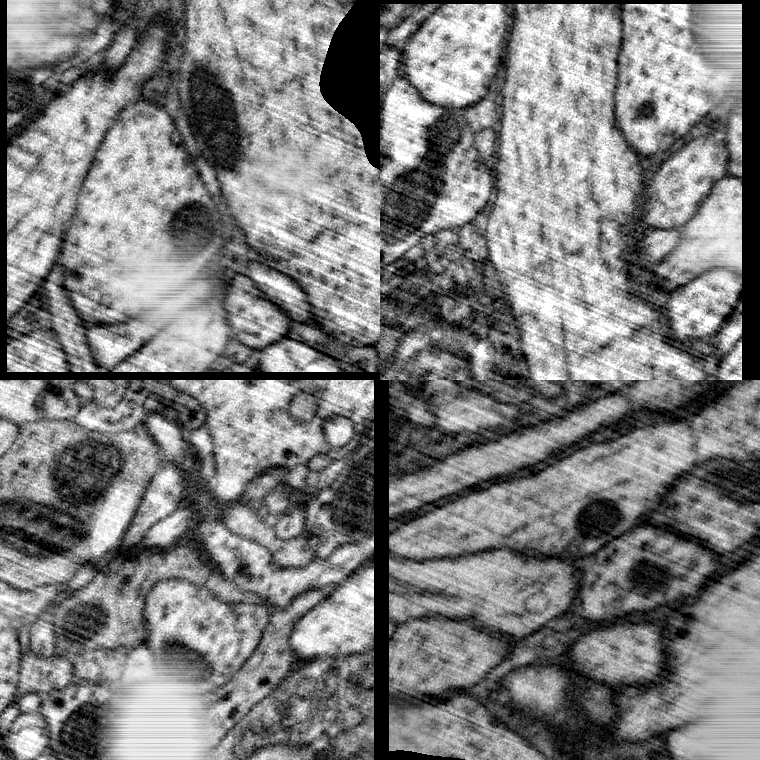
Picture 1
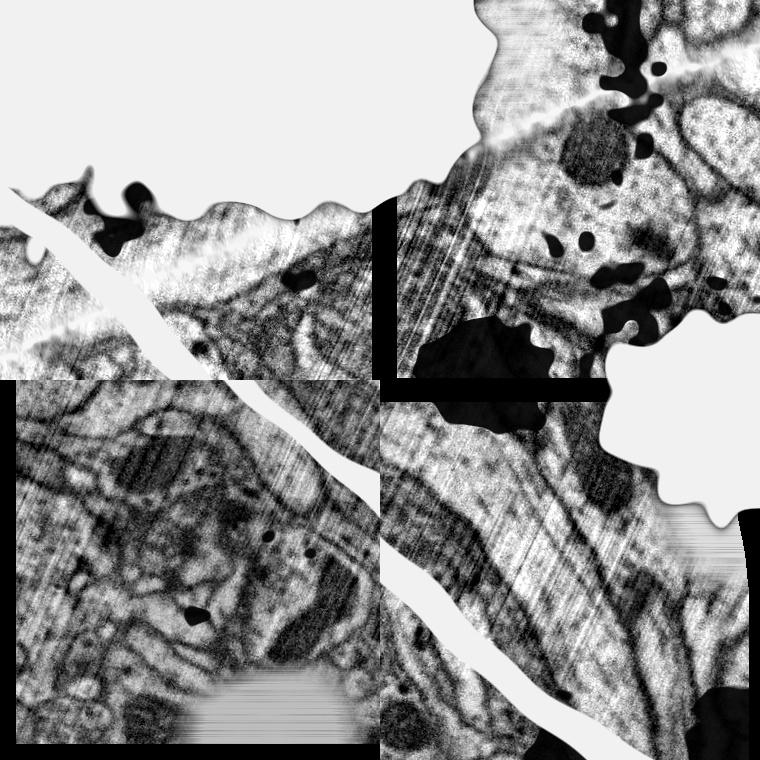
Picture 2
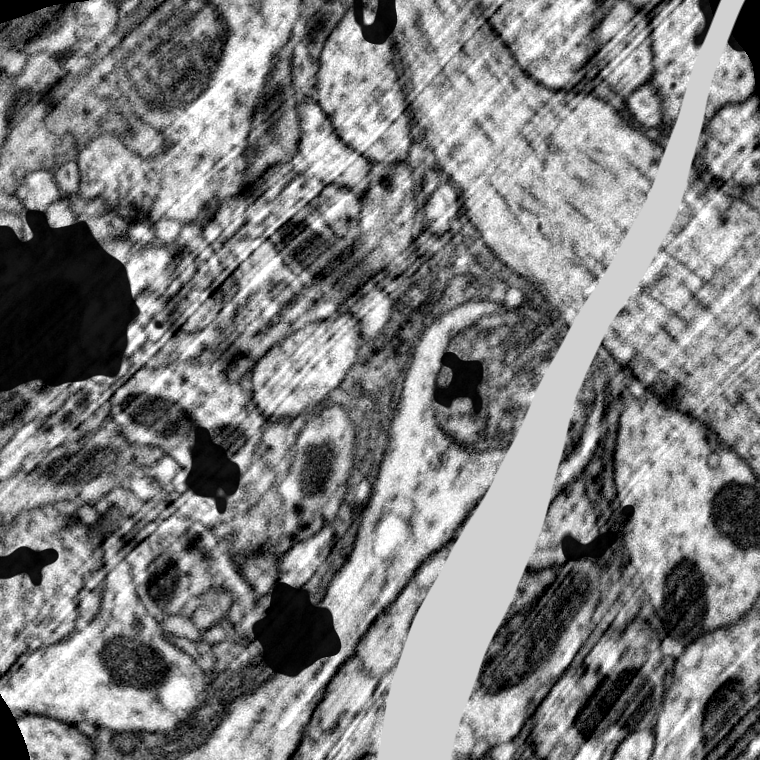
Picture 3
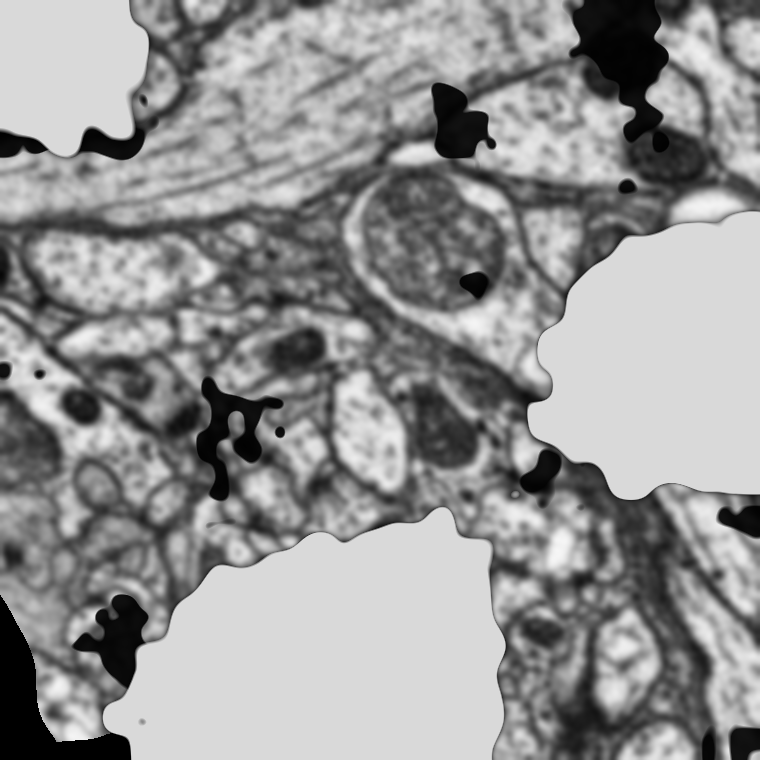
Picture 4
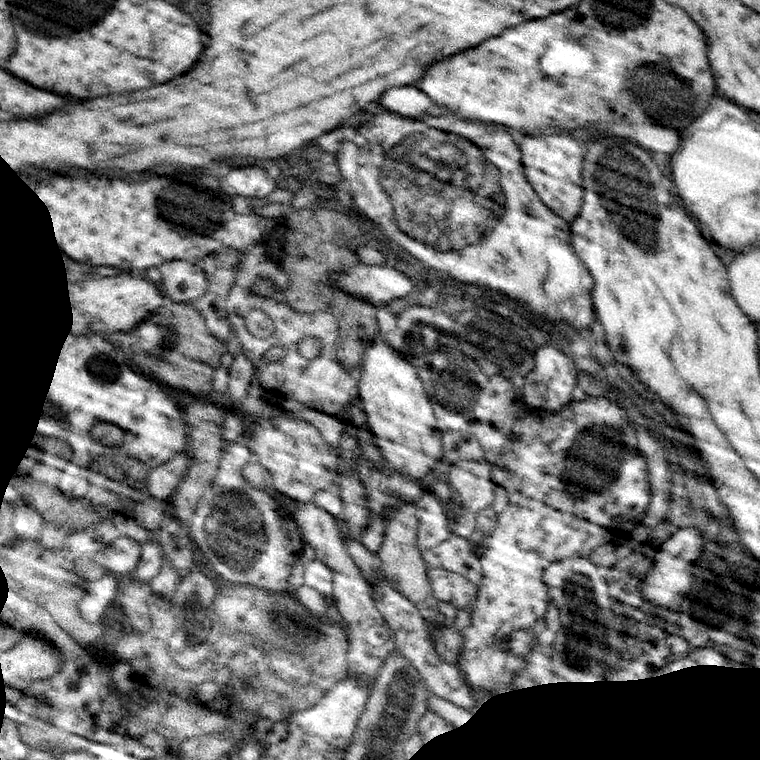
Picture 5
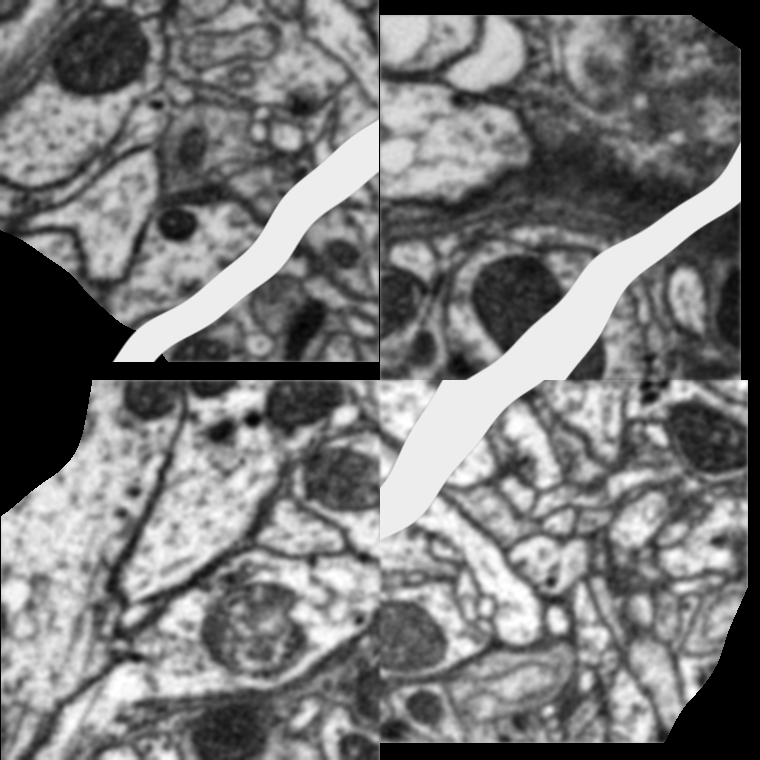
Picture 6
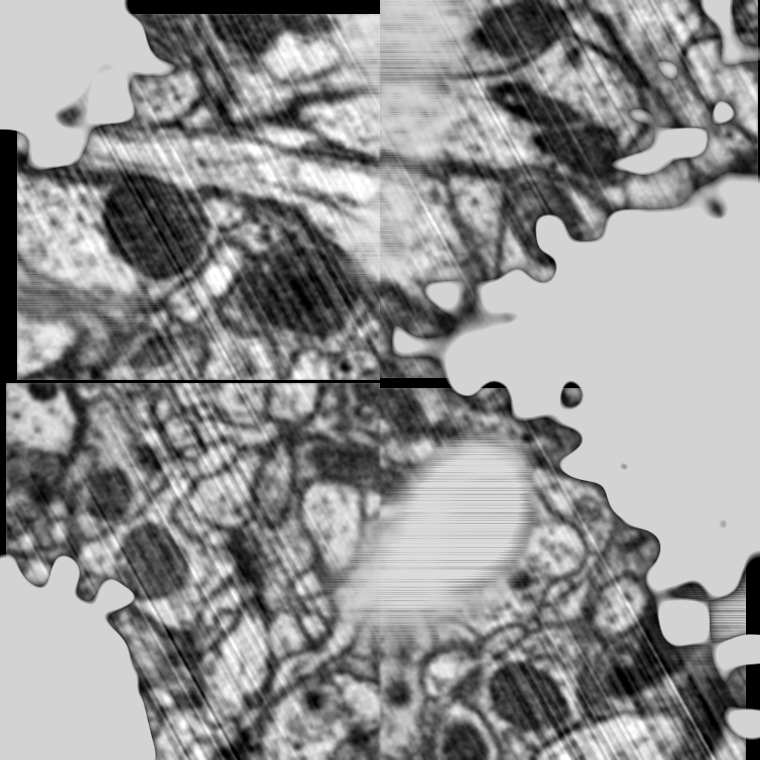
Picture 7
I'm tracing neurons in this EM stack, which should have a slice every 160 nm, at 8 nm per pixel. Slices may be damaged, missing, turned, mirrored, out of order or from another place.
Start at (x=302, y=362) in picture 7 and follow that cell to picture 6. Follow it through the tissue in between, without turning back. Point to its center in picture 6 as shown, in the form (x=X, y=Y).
(x=329, y=20)

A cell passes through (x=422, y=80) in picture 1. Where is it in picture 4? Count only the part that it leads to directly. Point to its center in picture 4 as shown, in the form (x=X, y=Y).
(x=102, y=275)

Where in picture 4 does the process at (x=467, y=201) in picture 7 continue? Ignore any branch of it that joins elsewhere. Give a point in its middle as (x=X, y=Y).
(x=555, y=236)

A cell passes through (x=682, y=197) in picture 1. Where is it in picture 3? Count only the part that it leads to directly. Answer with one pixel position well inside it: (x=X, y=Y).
(x=623, y=52)

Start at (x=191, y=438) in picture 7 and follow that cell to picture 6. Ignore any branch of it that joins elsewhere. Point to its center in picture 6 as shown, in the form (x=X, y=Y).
(x=285, y=137)

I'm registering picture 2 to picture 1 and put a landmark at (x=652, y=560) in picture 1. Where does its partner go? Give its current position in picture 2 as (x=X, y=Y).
(x=589, y=478)

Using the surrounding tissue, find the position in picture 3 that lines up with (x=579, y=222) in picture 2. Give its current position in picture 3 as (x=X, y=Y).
(x=676, y=534)

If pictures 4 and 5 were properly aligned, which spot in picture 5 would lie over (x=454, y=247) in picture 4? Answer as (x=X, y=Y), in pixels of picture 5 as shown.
(x=467, y=197)

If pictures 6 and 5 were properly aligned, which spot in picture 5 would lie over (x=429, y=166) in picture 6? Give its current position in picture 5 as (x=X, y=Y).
(x=642, y=290)

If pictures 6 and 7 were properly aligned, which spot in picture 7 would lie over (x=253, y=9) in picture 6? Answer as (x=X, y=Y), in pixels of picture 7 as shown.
(x=272, y=344)

